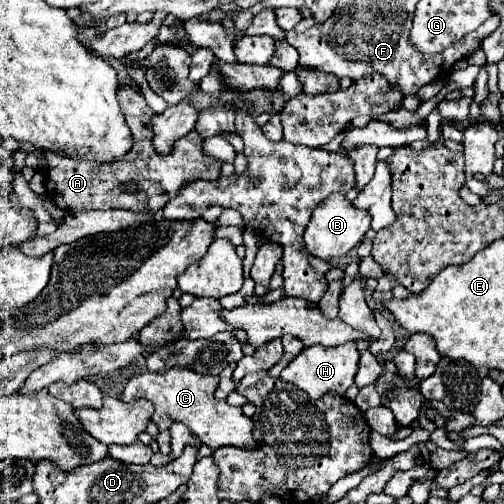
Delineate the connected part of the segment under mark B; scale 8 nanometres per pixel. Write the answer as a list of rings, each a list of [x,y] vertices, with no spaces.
[[[336,194],[336,196],[330,196],[330,200],[322,200],[318,204],[318,208],[314,210],[314,214],[310,218],[310,224],[304,232],[304,244],[306,244],[306,250],[312,256],[330,262],[330,260],[346,256],[356,244],[360,244],[360,240],[364,238],[364,234],[368,230],[370,230],[368,212],[356,210],[346,196]]]

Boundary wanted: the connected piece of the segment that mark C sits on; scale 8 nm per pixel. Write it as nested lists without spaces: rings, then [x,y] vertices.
[[[168,368],[164,372],[142,372],[134,378],[128,380],[124,386],[124,392],[120,394],[120,400],[132,400],[132,398],[146,398],[154,404],[154,416],[152,422],[158,426],[158,446],[162,454],[170,452],[170,422],[178,420],[190,428],[192,434],[196,434],[204,444],[210,448],[220,448],[220,446],[240,446],[240,448],[254,448],[254,438],[252,438],[252,420],[242,414],[242,408],[230,406],[226,402],[220,402],[214,398],[214,390],[218,384],[218,376],[210,374],[198,374],[190,368]]]

